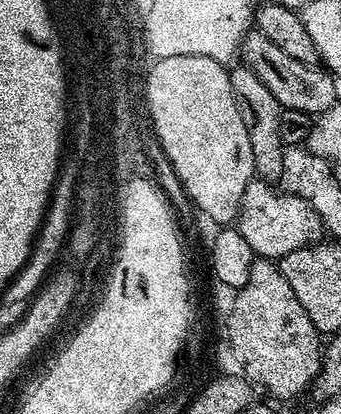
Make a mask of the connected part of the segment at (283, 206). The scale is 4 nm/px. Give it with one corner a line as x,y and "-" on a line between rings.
254,177
244,188
242,203
238,209
236,229
244,240
248,240
248,248
258,258
277,260
288,252
296,252
296,248
317,243
323,237
322,218
314,210
308,199
298,195
273,190
269,181

